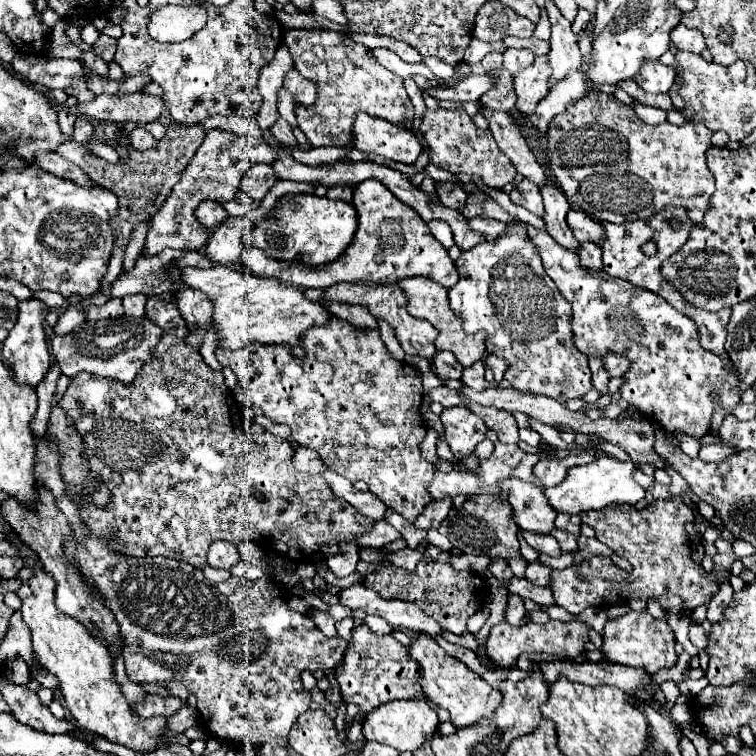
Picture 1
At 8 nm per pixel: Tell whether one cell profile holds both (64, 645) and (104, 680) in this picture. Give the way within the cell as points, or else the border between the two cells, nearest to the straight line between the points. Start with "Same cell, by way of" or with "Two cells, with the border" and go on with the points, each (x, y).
Same cell, by way of (80, 665)

